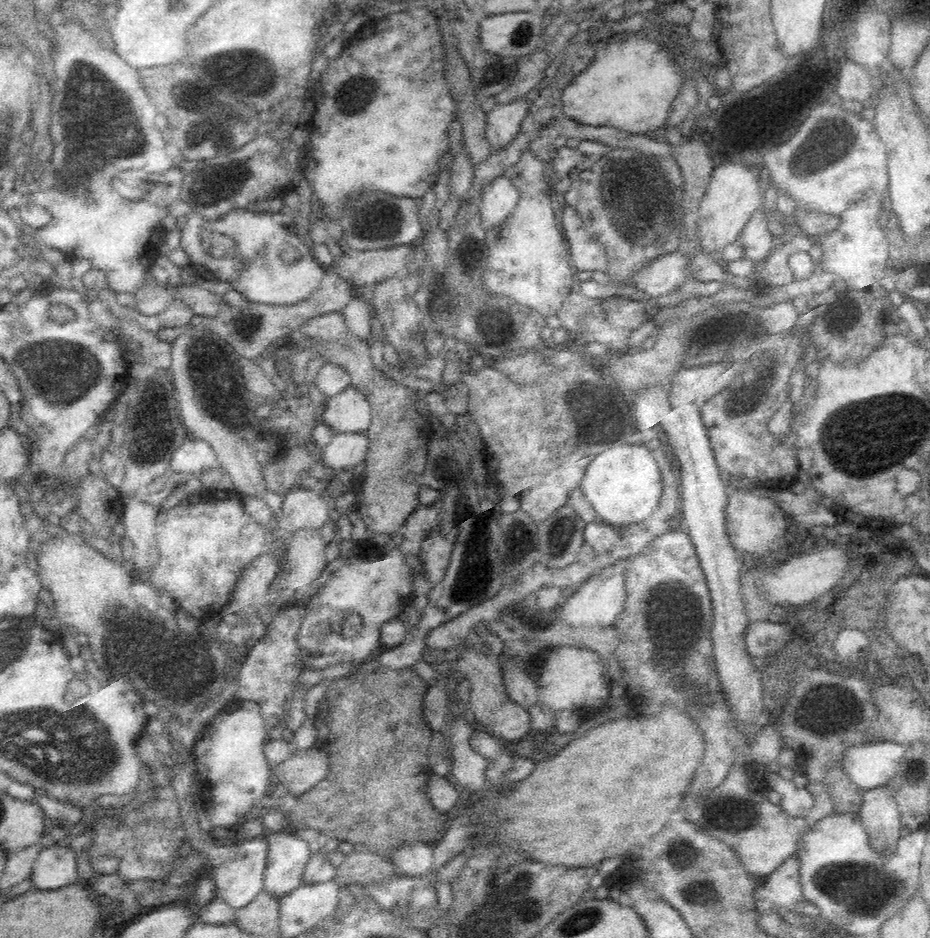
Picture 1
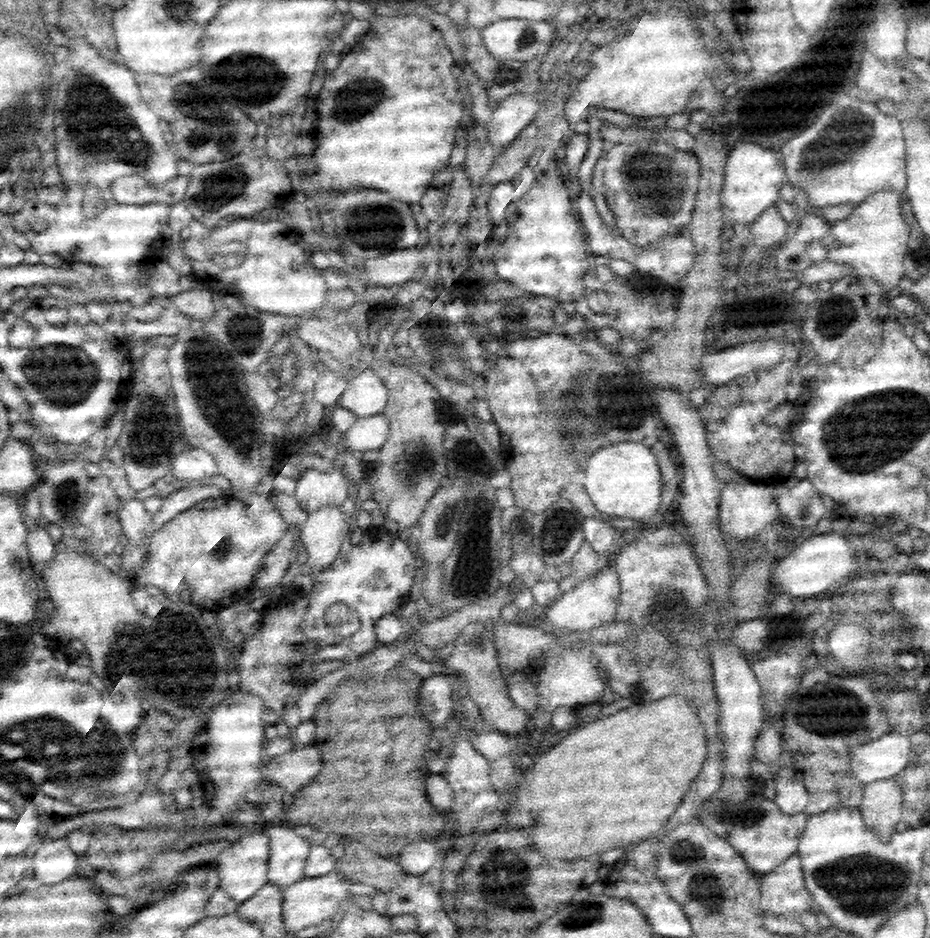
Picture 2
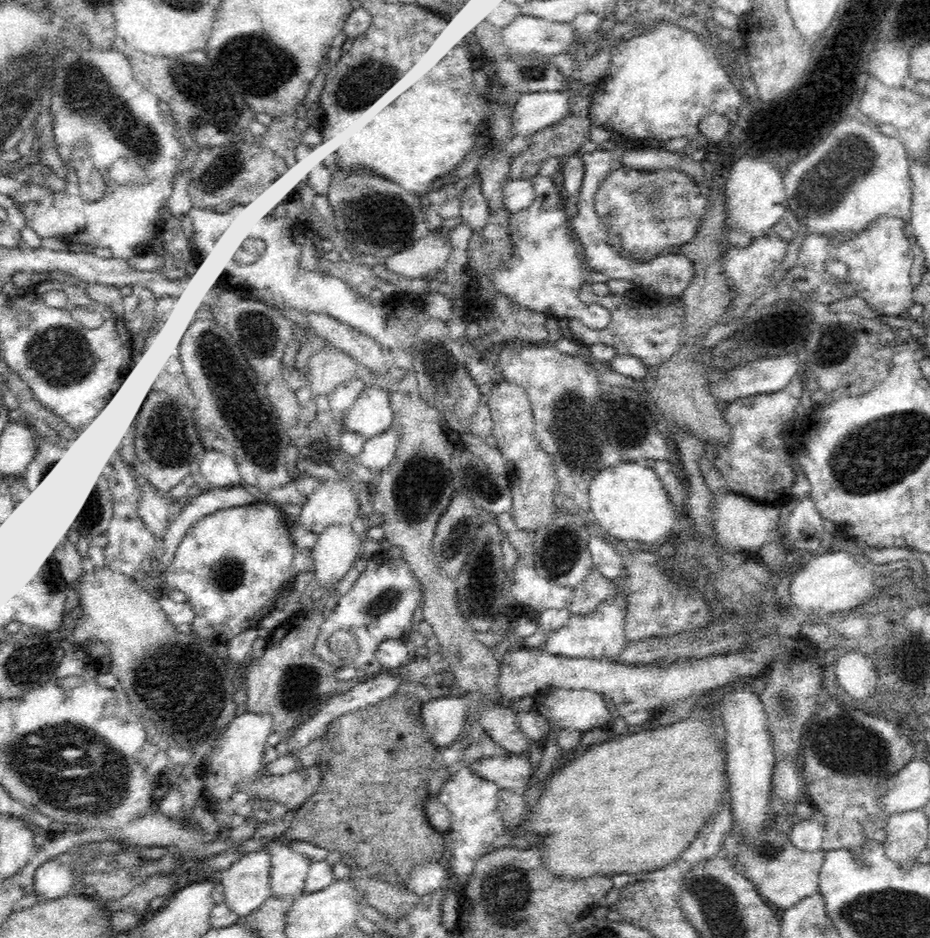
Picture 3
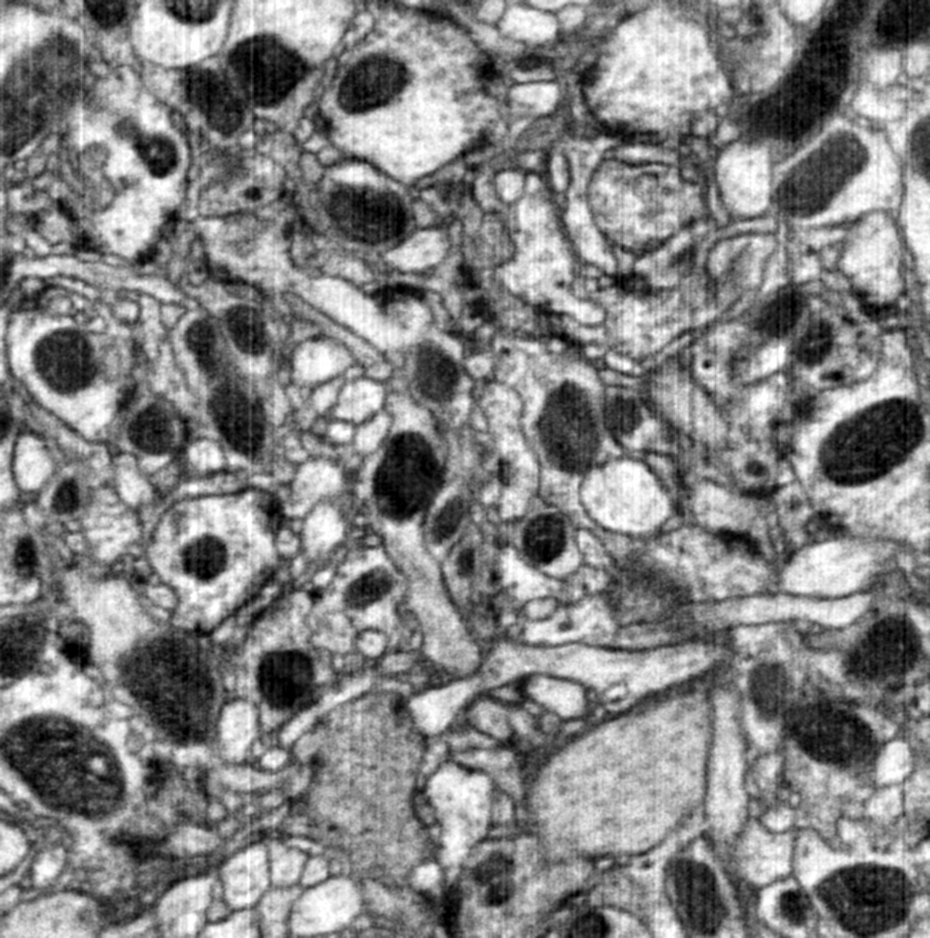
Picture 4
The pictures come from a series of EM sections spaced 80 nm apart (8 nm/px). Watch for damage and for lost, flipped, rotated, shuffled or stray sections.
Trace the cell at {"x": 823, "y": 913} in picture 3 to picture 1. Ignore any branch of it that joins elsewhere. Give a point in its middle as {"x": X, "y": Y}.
{"x": 782, "y": 894}

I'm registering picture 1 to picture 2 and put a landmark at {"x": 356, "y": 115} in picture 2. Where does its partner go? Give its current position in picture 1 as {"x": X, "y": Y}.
{"x": 355, "y": 110}

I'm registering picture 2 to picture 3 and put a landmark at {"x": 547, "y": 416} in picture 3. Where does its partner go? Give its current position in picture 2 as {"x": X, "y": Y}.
{"x": 548, "y": 400}

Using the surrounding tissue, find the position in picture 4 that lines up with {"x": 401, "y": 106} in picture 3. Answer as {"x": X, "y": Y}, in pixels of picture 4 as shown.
{"x": 397, "y": 103}

